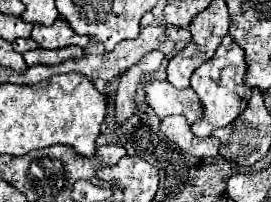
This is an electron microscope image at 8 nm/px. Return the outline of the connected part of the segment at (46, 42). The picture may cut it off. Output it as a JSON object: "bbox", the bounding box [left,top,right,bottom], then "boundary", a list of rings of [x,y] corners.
{"bbox":[31,17,89,49],"boundary":[[[57,17],[57,21],[53,25],[33,25],[31,37],[43,49],[59,49],[59,47],[67,47],[67,45],[85,47],[89,43],[89,37],[73,33],[73,29],[69,27],[69,23],[63,17]]]}

